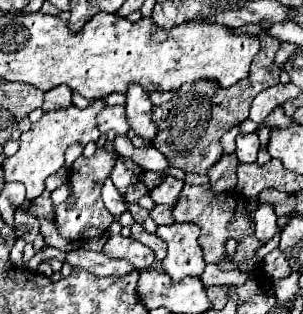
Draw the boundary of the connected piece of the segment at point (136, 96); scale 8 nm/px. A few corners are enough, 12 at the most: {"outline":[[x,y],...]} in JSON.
{"outline":[[140,85],[126,93],[130,127],[144,141],[154,141],[158,125],[152,103]]}

